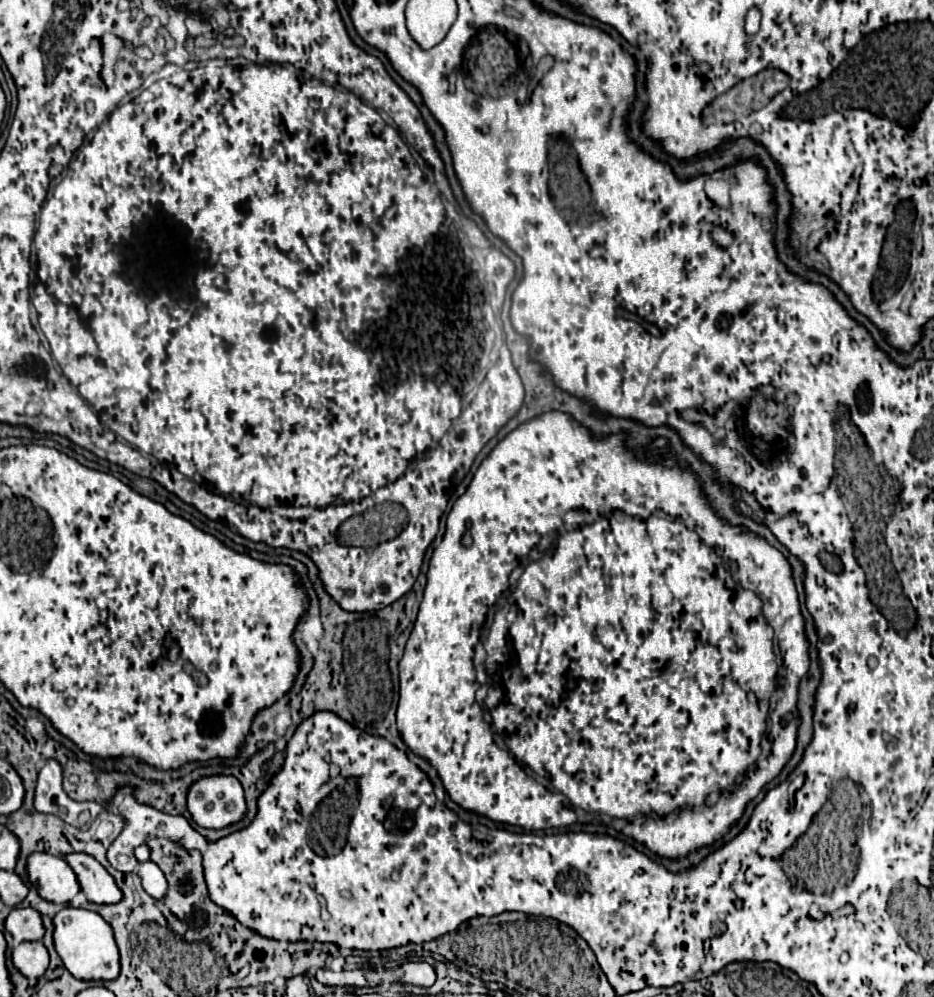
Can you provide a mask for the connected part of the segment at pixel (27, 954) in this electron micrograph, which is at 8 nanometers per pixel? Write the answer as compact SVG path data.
M24 941L14 947L12 963L26 975L26 977L42 977L48 969L48 949L42 941Z

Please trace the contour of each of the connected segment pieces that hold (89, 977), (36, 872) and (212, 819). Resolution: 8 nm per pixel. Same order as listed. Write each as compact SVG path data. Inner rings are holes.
M64 907L54 917L54 943L56 951L64 961L64 967L76 977L84 981L106 981L118 975L118 947L114 939L114 931L110 923L104 921L102 915L88 909Z
M50 853L28 857L28 877L42 899L52 903L70 903L80 893L80 883L66 859Z
M212 775L194 781L188 789L188 811L200 827L222 829L236 823L246 813L242 785L232 775ZM196 795L202 795L196 799Z

